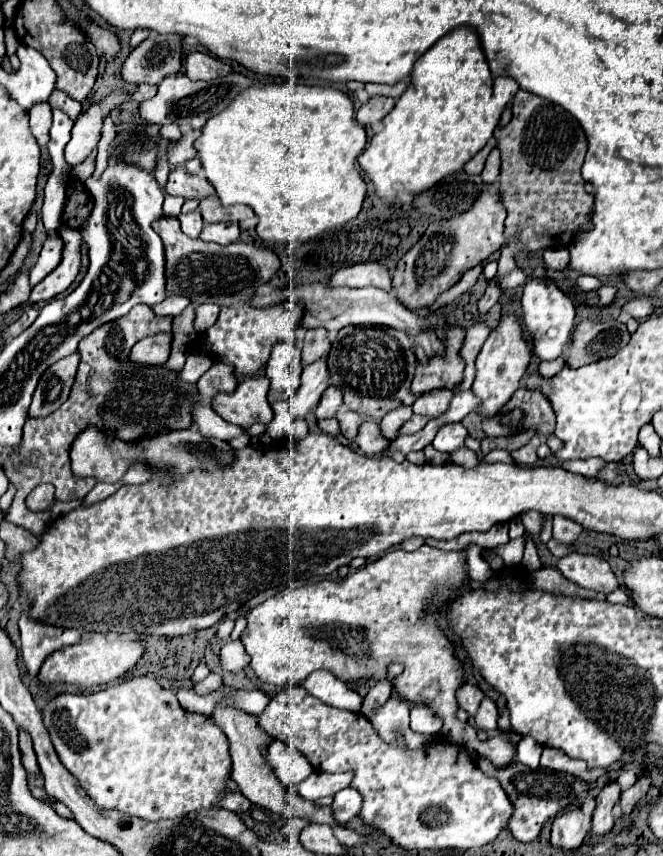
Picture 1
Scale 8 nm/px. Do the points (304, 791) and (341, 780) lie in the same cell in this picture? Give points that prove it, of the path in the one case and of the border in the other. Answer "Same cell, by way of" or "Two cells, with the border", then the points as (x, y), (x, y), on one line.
Same cell, by way of (322, 788)

